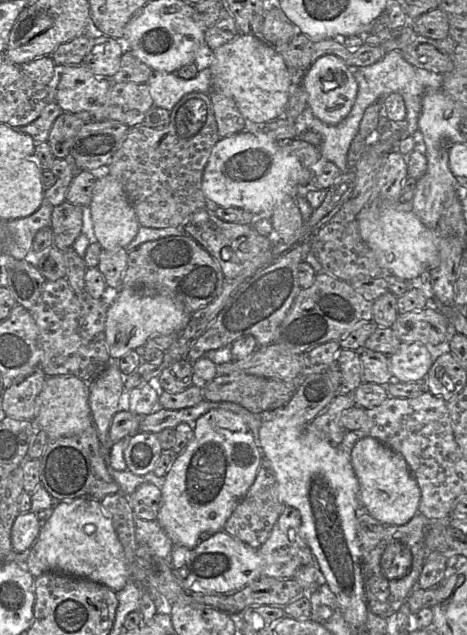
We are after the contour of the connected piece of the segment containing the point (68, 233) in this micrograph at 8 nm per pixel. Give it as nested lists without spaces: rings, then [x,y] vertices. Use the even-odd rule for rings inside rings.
[[[64,201],[53,208],[51,228],[53,231],[53,246],[64,251],[73,246],[82,233],[84,223],[84,208]]]

